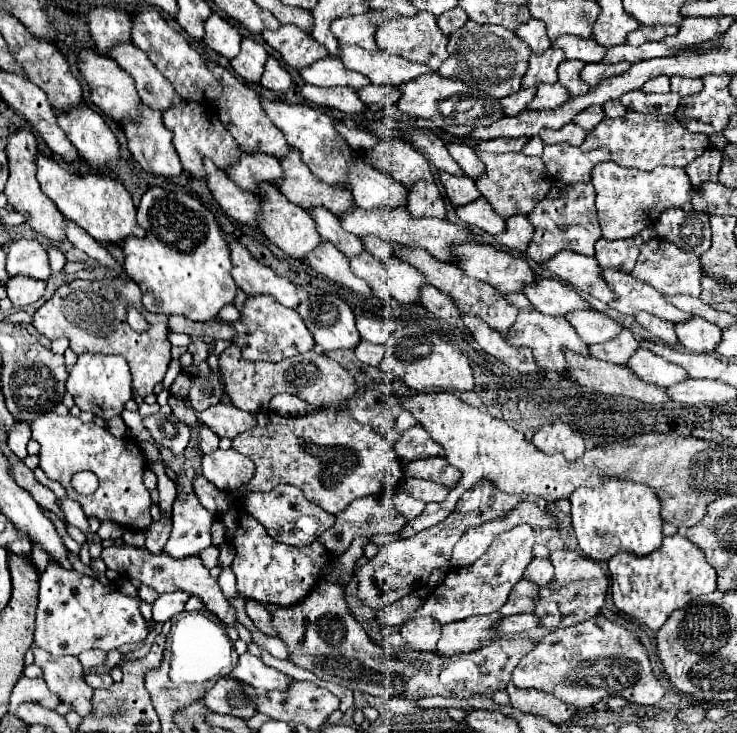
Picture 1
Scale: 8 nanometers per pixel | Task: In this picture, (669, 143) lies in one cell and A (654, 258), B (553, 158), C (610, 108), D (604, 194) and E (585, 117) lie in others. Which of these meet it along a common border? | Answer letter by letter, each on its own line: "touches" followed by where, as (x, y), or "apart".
A: apart
B: touches (595, 149)
C: touches (618, 116)
D: touches (643, 169)
E: touches (596, 124)

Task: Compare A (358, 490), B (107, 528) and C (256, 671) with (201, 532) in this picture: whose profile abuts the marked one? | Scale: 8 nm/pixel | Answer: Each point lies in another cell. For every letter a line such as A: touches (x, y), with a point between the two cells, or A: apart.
A: apart
B: apart
C: apart

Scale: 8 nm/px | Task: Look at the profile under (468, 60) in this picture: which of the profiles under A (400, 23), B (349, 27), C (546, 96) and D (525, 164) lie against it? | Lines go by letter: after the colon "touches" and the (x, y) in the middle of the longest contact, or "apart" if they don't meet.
A: touches (447, 57)
B: apart
C: apart
D: apart

